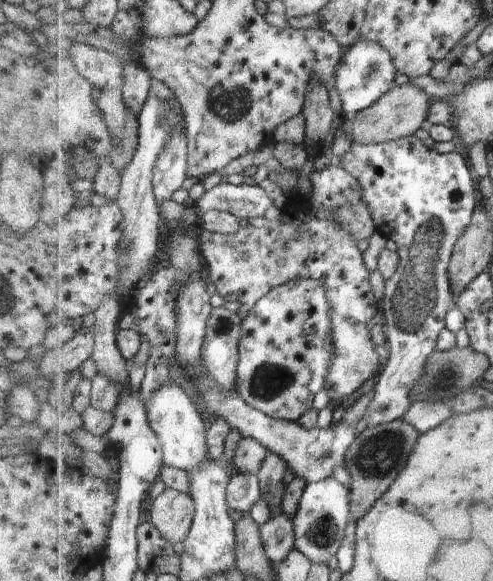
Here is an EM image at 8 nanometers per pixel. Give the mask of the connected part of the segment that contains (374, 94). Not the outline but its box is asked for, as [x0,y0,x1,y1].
[333,39,399,115]

